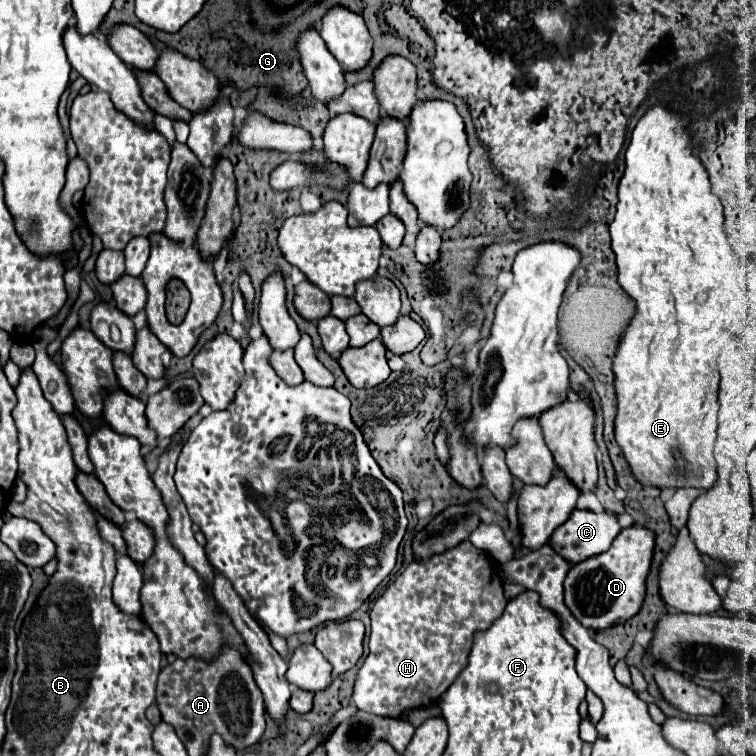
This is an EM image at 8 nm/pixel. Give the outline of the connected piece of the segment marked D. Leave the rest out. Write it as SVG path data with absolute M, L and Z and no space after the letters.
M629 526L619 532L607 552L591 556L571 566L565 578L565 604L571 614L593 630L603 630L633 618L645 598L645 582L655 550L655 534L641 526Z

